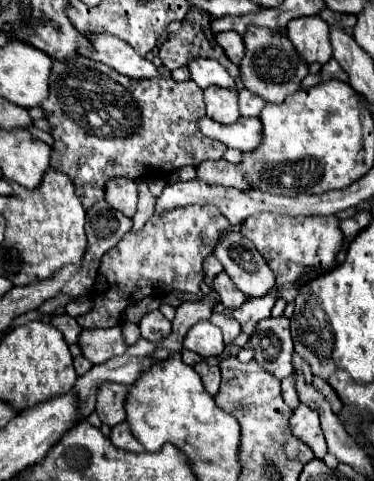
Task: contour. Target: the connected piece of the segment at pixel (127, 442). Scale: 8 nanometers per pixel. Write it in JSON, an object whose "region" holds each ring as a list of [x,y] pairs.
{"region":[[[124,421],[124,423],[118,423],[118,425],[112,429],[110,441],[112,441],[118,449],[124,449],[124,451],[132,451],[132,453],[142,453],[142,451],[144,451],[142,443],[138,443],[138,441],[132,437],[126,421]]]}

